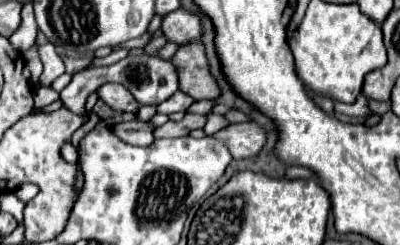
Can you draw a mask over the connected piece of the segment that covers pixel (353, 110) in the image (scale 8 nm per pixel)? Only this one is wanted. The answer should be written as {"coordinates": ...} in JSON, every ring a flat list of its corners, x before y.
{"coordinates":[[358,95,358,99,354,103,334,103,334,109,336,109,336,113,350,115,350,117,364,117,370,113,368,99,364,95]]}

